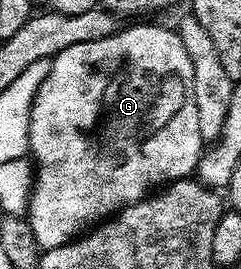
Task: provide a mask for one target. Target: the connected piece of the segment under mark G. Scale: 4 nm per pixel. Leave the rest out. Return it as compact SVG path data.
M135 24L132 28L120 27L109 38L101 38L97 42L81 42L81 46L69 46L69 50L61 50L51 60L49 75L37 90L31 107L29 124L30 155L33 157L33 187L31 205L27 208L26 219L31 221L33 234L37 234L40 249L56 248L62 244L70 244L72 240L84 235L92 226L112 217L123 208L136 204L148 195L149 190L166 186L172 180L186 180L199 167L199 158L205 151L205 142L201 138L201 126L197 126L197 98L193 82L193 62L189 58L189 50L181 42L178 31L162 28L159 24Z

